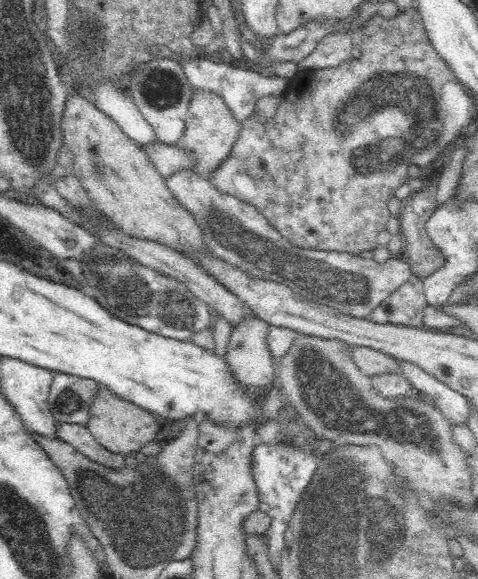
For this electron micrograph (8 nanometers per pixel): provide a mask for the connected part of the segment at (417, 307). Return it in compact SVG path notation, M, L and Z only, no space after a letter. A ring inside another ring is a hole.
M412 274L396 292L373 310L370 319L378 324L424 328L423 317L427 307L423 279Z

